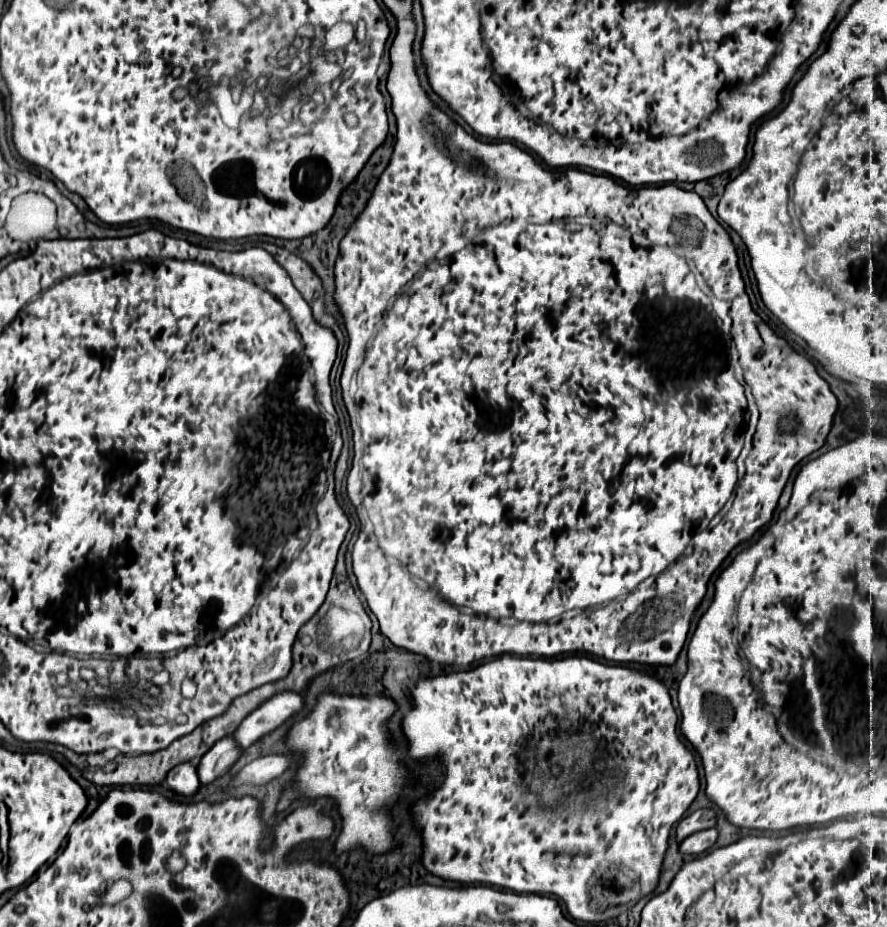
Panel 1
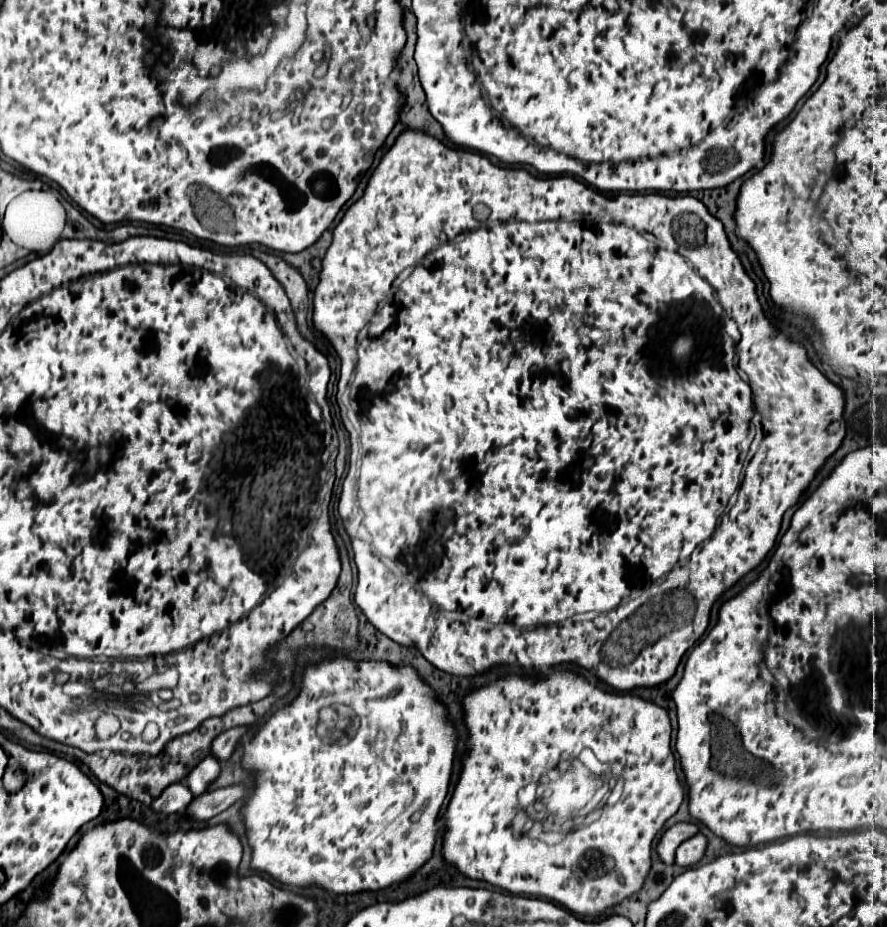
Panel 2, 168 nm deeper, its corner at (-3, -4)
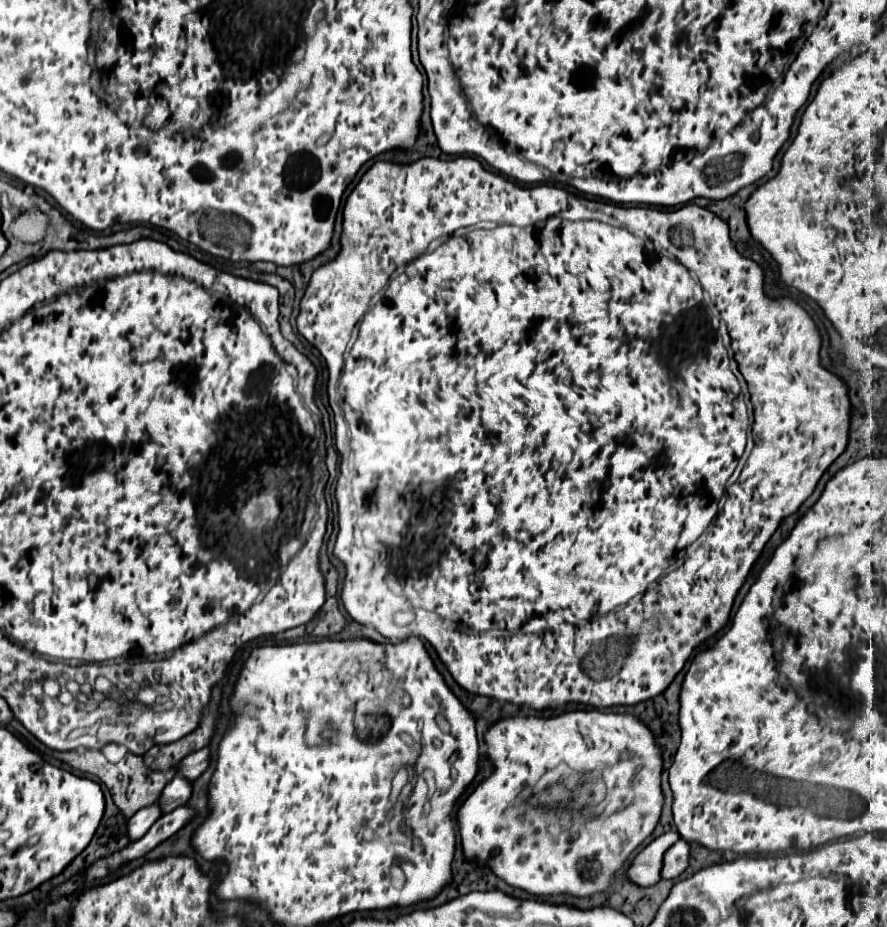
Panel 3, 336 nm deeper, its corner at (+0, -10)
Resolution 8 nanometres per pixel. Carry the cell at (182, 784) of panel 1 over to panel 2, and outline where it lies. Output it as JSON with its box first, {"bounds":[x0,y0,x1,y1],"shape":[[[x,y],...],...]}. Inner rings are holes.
{"bounds":[151,782,193,814],"shape":[[[175,782],[173,786],[163,790],[163,794],[151,804],[151,808],[155,812],[171,814],[171,812],[185,810],[185,806],[189,806],[191,800],[193,800],[193,794],[191,794],[189,786],[185,782]]]}

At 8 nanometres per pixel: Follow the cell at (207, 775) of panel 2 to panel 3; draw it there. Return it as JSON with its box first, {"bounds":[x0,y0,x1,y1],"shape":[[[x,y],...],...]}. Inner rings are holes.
{"bounds":[158,776,192,814],"shape":[[[174,776],[174,780],[164,786],[162,796],[158,798],[158,806],[162,814],[168,814],[178,806],[184,806],[190,794],[192,794],[192,784],[188,780],[182,780],[182,776]]]}

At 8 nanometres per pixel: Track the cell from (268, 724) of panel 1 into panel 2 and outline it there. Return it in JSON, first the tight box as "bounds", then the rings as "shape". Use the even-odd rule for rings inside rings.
{"bounds":[211,726,249,762],"shape":[[[235,726],[235,728],[229,728],[225,732],[221,732],[215,740],[213,740],[213,746],[211,746],[211,754],[215,758],[219,758],[221,762],[229,760],[231,754],[235,752],[237,744],[241,742],[241,738],[247,734],[249,726]]]}

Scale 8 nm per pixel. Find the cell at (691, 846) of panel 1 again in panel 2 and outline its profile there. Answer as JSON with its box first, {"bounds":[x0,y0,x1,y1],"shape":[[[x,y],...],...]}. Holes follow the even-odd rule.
{"bounds":[675,832,707,868],"shape":[[[699,832],[695,834],[693,838],[685,840],[679,848],[677,848],[677,856],[675,856],[675,864],[677,866],[683,866],[683,868],[689,868],[693,864],[697,864],[703,854],[707,850],[707,838]]]}

